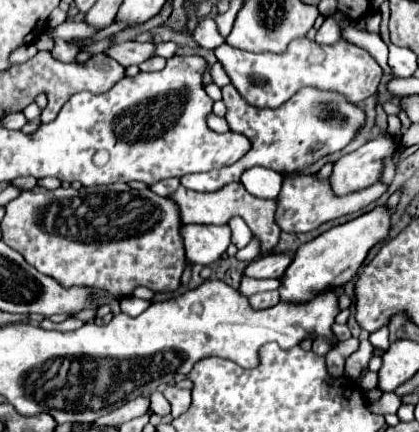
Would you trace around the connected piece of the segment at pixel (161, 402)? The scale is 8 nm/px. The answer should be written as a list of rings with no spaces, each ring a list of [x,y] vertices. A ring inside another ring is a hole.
[[[155,391],[150,396],[150,409],[159,416],[171,413],[171,406],[163,393]]]

